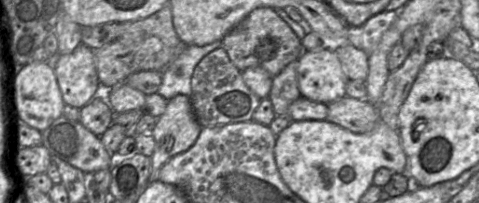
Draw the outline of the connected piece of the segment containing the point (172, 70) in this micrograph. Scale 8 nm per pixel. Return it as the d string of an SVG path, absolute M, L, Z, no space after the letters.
M221 41L204 46L188 45L179 57L162 71L162 82L157 91L166 100L176 95L191 95L191 78L197 64L208 53L222 45Z

